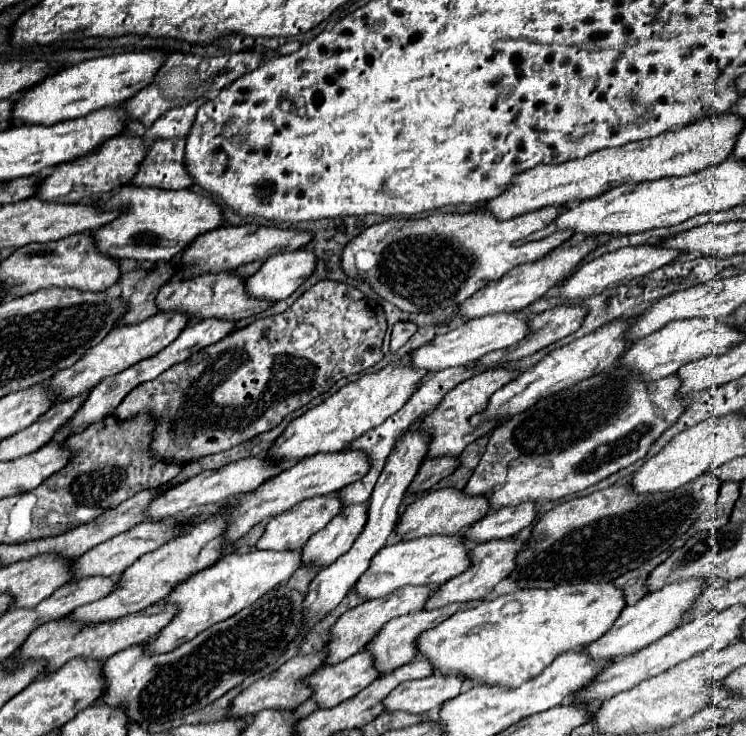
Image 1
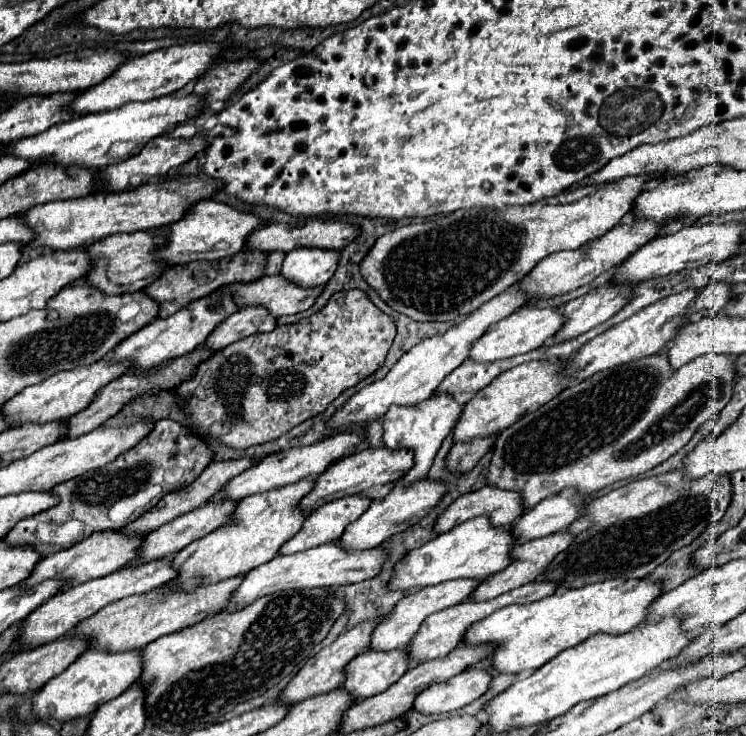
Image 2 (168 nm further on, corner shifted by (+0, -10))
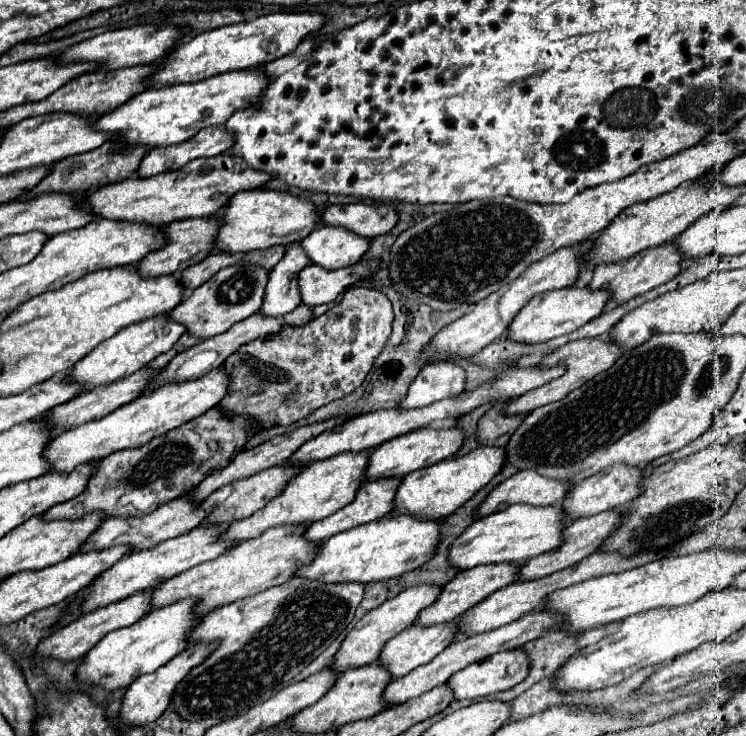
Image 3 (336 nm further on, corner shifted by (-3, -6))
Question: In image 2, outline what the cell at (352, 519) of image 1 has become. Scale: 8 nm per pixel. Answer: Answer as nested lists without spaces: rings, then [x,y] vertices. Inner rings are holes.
[[[423,480],[423,482],[415,482],[413,486],[409,488],[403,488],[403,486],[393,486],[393,490],[381,498],[381,500],[373,500],[371,506],[355,520],[351,522],[345,532],[343,532],[343,538],[339,538],[339,544],[343,550],[369,550],[369,548],[375,548],[379,546],[381,542],[385,542],[389,536],[397,534],[397,532],[403,532],[407,530],[409,526],[413,526],[415,522],[419,522],[439,500],[441,496],[447,492],[447,488],[443,484],[437,484],[437,482],[429,482],[429,480]]]

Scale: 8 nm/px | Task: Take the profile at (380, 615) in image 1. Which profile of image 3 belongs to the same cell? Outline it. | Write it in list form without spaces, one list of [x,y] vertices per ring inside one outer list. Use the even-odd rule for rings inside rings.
[[[500,562],[500,564],[488,564],[488,566],[476,566],[472,570],[464,570],[460,572],[454,580],[450,580],[448,584],[444,584],[440,598],[426,610],[420,612],[416,624],[422,626],[432,626],[432,624],[442,624],[442,622],[450,622],[456,620],[460,614],[464,614],[466,610],[470,610],[472,606],[480,604],[484,598],[488,598],[492,592],[516,582],[516,570],[520,570],[520,564],[512,564],[512,562]]]

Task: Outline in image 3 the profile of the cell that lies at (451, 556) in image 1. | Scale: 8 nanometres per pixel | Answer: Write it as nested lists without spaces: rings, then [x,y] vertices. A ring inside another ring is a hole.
[[[514,504],[502,512],[490,514],[476,520],[454,544],[450,550],[450,566],[454,568],[474,568],[478,564],[496,564],[496,562],[516,562],[522,564],[528,558],[550,552],[552,548],[562,546],[562,532],[566,528],[564,510],[560,506],[528,506]]]

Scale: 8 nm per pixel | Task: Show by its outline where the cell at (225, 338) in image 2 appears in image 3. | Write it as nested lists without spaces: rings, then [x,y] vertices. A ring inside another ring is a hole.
[[[300,242],[290,246],[284,258],[272,268],[270,282],[266,286],[262,314],[266,316],[284,316],[300,304],[300,292],[296,286],[296,274],[308,266],[308,258]]]

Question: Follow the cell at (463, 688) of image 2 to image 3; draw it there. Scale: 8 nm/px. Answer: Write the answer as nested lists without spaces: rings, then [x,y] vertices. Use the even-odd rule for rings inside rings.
[[[524,650],[498,652],[482,662],[470,664],[456,672],[448,684],[456,700],[484,698],[494,692],[508,690],[528,676],[528,654]]]

